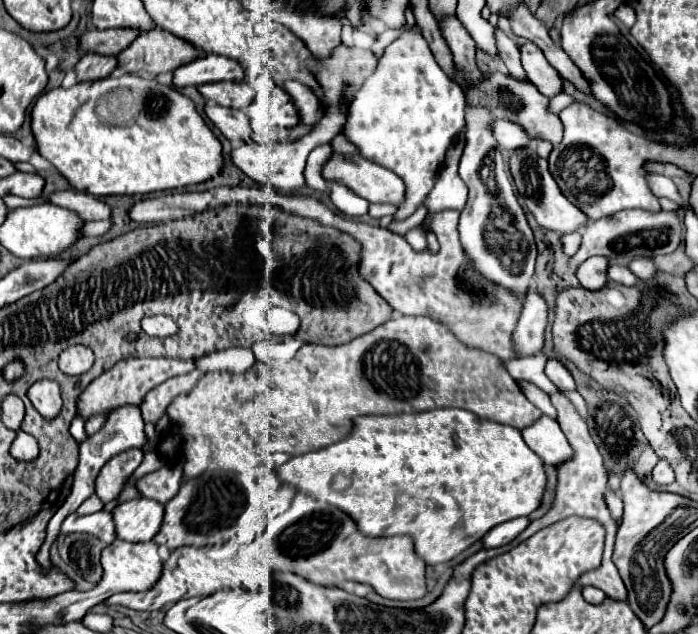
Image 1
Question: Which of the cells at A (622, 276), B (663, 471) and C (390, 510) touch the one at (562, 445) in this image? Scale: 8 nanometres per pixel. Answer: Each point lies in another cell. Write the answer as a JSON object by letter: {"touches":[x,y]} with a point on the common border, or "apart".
{"A":"apart","B":"apart","C":{"touches":[532,449]}}

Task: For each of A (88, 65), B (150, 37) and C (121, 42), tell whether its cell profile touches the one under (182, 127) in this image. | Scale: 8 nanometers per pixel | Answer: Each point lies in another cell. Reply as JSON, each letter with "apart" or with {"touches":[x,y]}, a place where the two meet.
{"A":{"touches":[97,79]},"B":{"touches":[129,72]},"C":"apart"}

